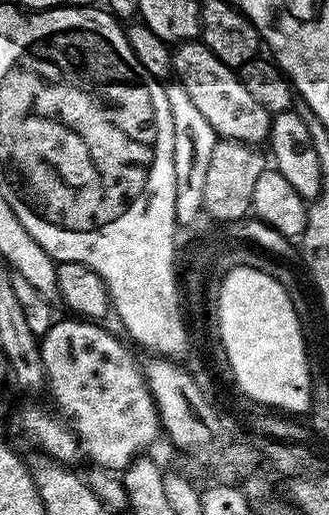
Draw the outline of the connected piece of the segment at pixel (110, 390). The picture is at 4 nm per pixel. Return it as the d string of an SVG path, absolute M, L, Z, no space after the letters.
M62 319L55 320L52 328L46 332L45 335L40 339L40 344L42 346L42 358L46 364L46 379L48 382L48 393L54 396L54 401L58 404L58 409L67 417L68 420L74 424L74 433L66 433L66 429L57 421L54 417L46 417L46 413L38 405L30 405L27 409L22 409L18 413L18 429L22 432L22 437L30 445L35 445L38 451L41 451L45 456L49 457L52 461L57 461L59 463L74 463L78 457L78 449L83 453L84 456L90 460L97 468L108 469L111 471L124 471L132 462L140 456L143 456L147 452L146 449L154 440L157 439L158 433L160 437L160 414L158 411L158 405L154 402L154 394L150 392L149 385L146 384L146 375L141 364L138 365L134 362L134 357L132 354L126 350L127 342L125 340L117 341L112 334L106 329L101 329L101 324L95 323L90 319L70 319L74 321L62 321Z

